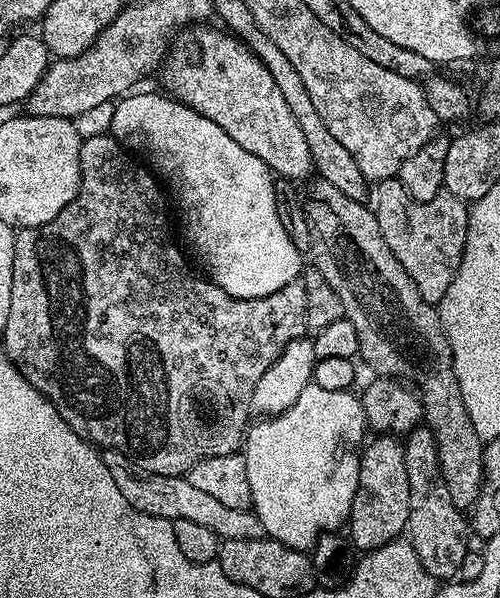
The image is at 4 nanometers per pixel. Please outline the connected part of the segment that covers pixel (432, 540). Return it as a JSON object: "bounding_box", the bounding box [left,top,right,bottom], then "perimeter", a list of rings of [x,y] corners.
{"bounding_box":[404,426,472,582],"perimeter":[[[419,426],[404,436],[404,466],[408,470],[408,522],[406,532],[416,556],[438,582],[450,582],[457,577],[460,562],[468,550],[466,535],[472,528],[464,517],[463,509],[452,502],[448,482],[440,470],[440,454],[436,450],[436,438],[431,428]]]}

